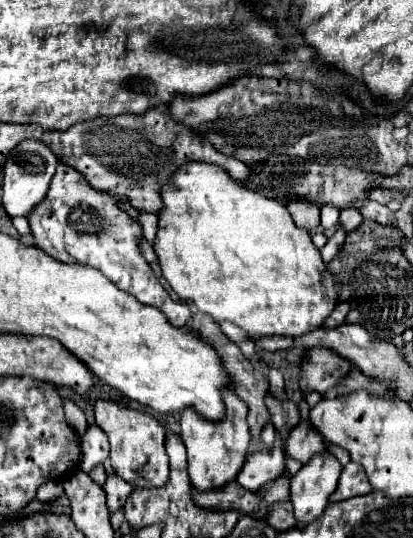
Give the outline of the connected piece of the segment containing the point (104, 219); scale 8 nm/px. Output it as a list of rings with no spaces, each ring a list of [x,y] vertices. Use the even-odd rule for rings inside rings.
[[[58,163],[46,199],[28,217],[34,233],[34,245],[38,245],[50,257],[62,263],[90,265],[102,271],[118,289],[134,295],[140,303],[152,305],[170,317],[174,327],[184,327],[190,319],[190,309],[174,301],[168,291],[158,283],[150,263],[140,251],[140,239],[144,237],[138,219],[130,217],[118,207],[120,197],[112,193],[94,191],[80,173],[64,163]]]

